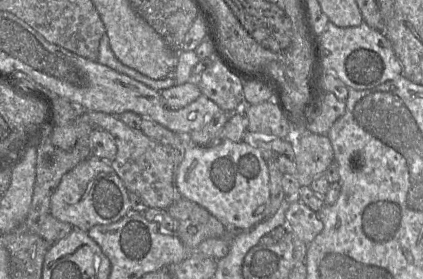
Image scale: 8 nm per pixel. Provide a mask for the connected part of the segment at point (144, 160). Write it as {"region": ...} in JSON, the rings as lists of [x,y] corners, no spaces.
{"region":[[[85,111],[85,113],[95,128],[110,133],[114,138],[117,153],[110,165],[128,192],[137,194],[148,208],[155,209],[166,210],[173,202],[182,198],[175,183],[181,151],[150,139],[141,130],[128,127],[118,116],[94,111]]]}

